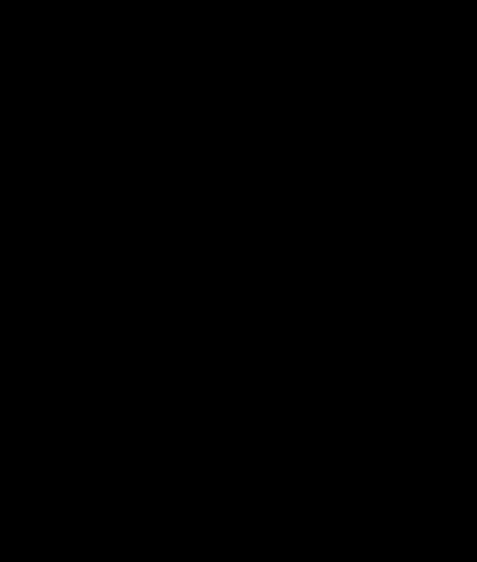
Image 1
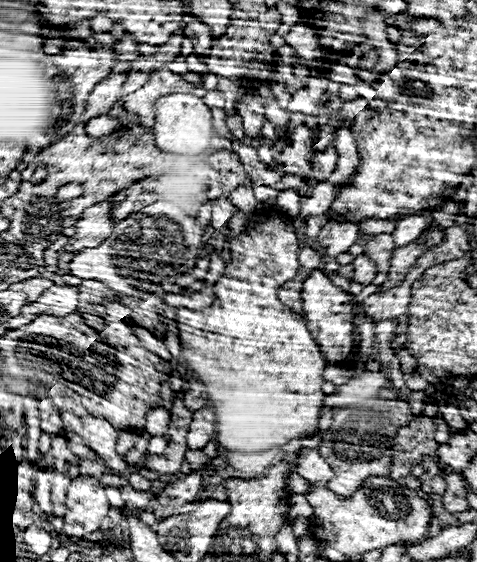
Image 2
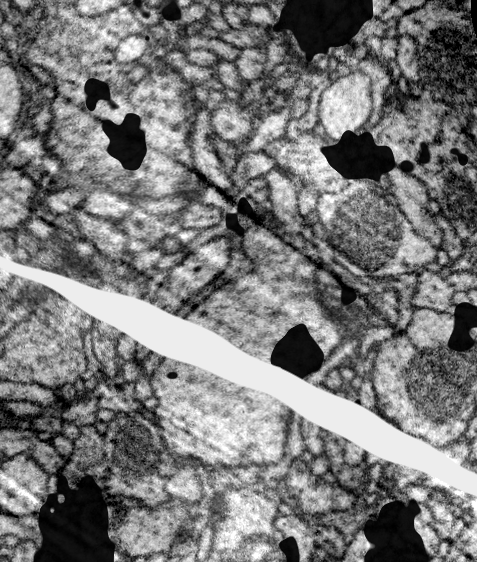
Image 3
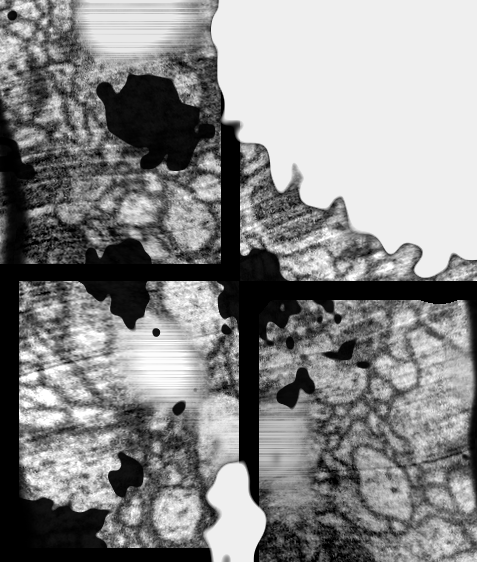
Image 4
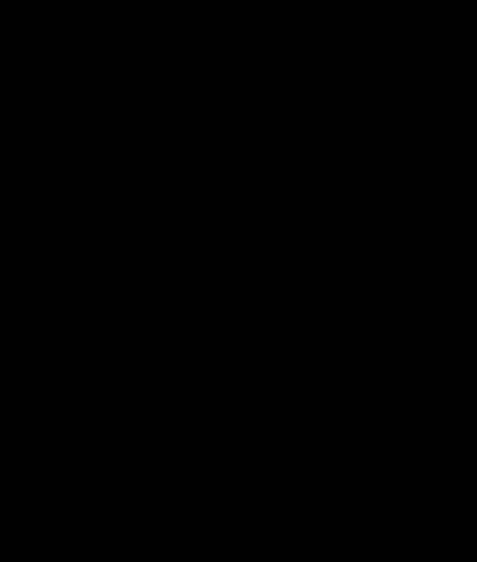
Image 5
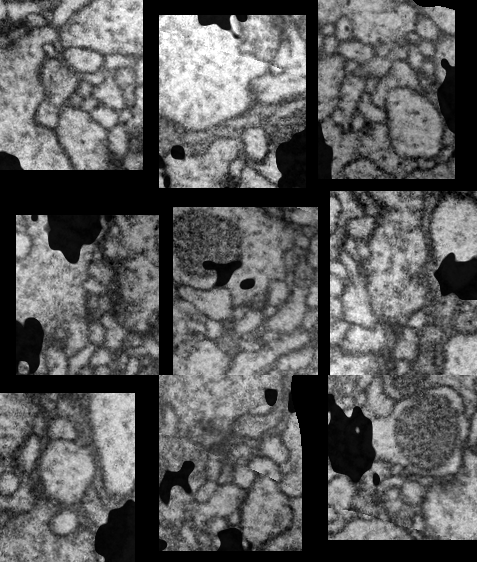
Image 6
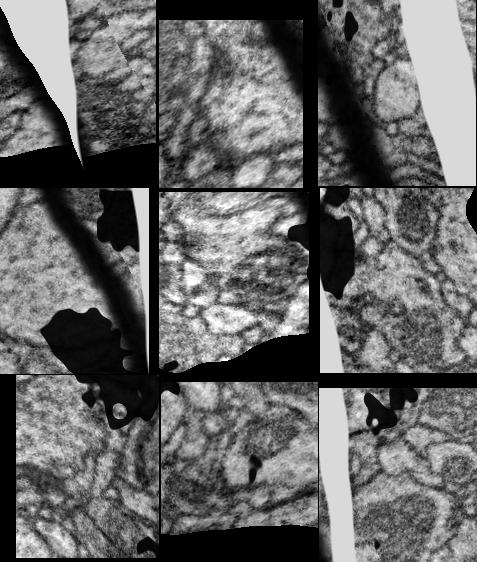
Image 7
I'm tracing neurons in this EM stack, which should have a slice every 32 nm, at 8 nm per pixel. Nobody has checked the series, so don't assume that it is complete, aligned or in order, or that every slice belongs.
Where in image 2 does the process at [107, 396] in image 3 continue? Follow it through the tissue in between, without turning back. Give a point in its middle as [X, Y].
[367, 388]

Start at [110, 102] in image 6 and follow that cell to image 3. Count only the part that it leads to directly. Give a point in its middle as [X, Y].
[144, 261]

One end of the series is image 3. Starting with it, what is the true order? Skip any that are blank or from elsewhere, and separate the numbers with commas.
3, 2, 7, 4, 6

